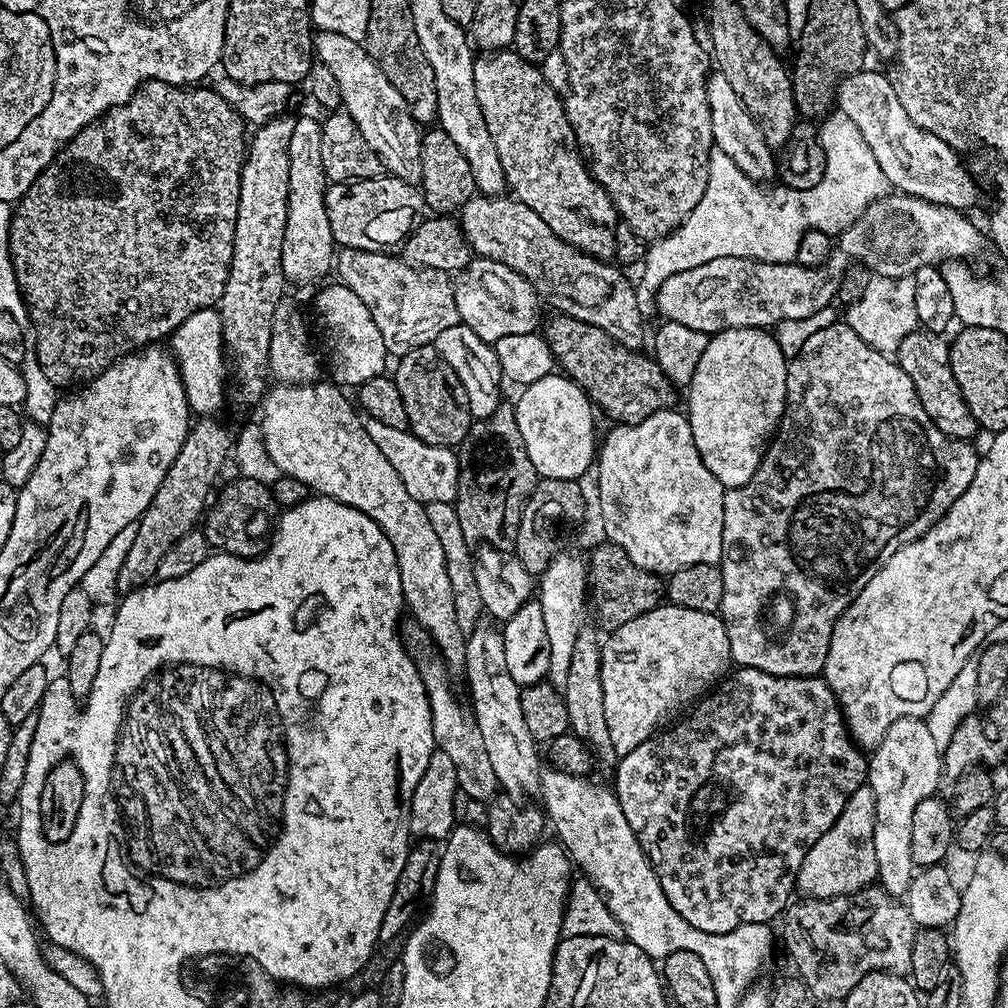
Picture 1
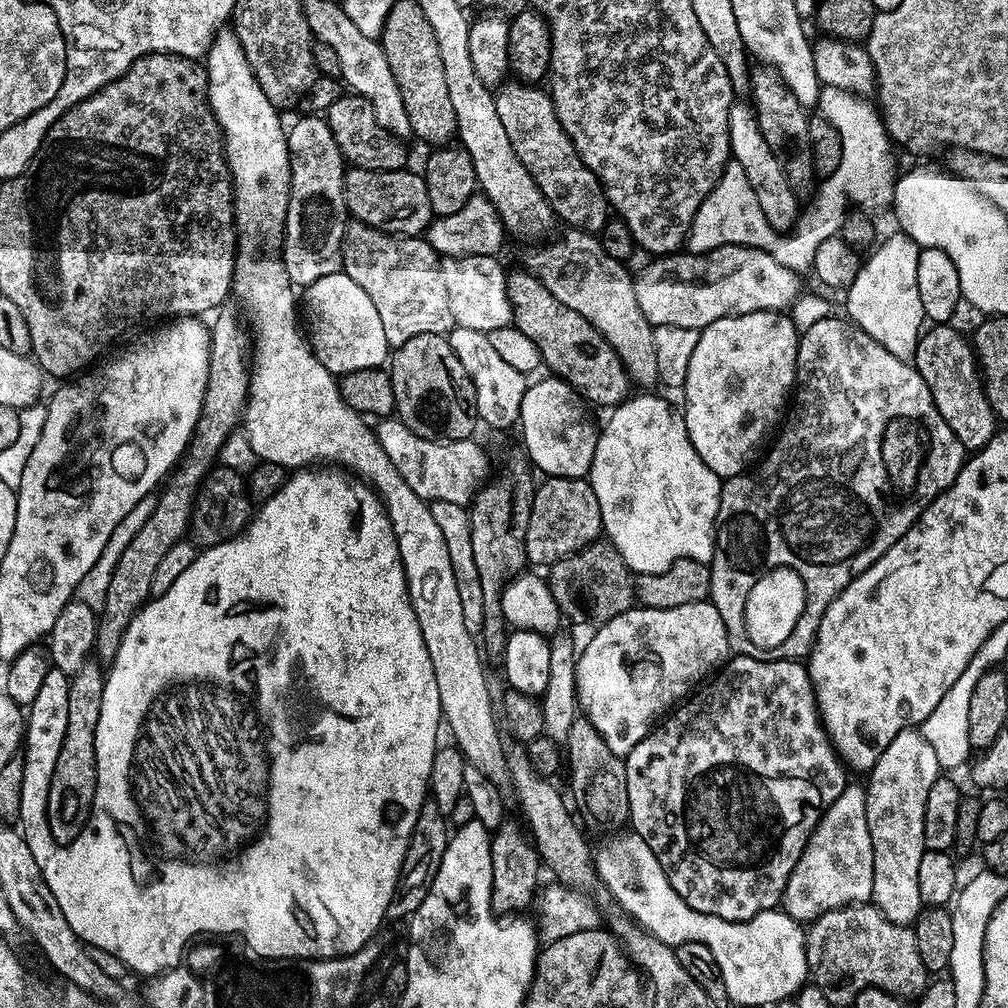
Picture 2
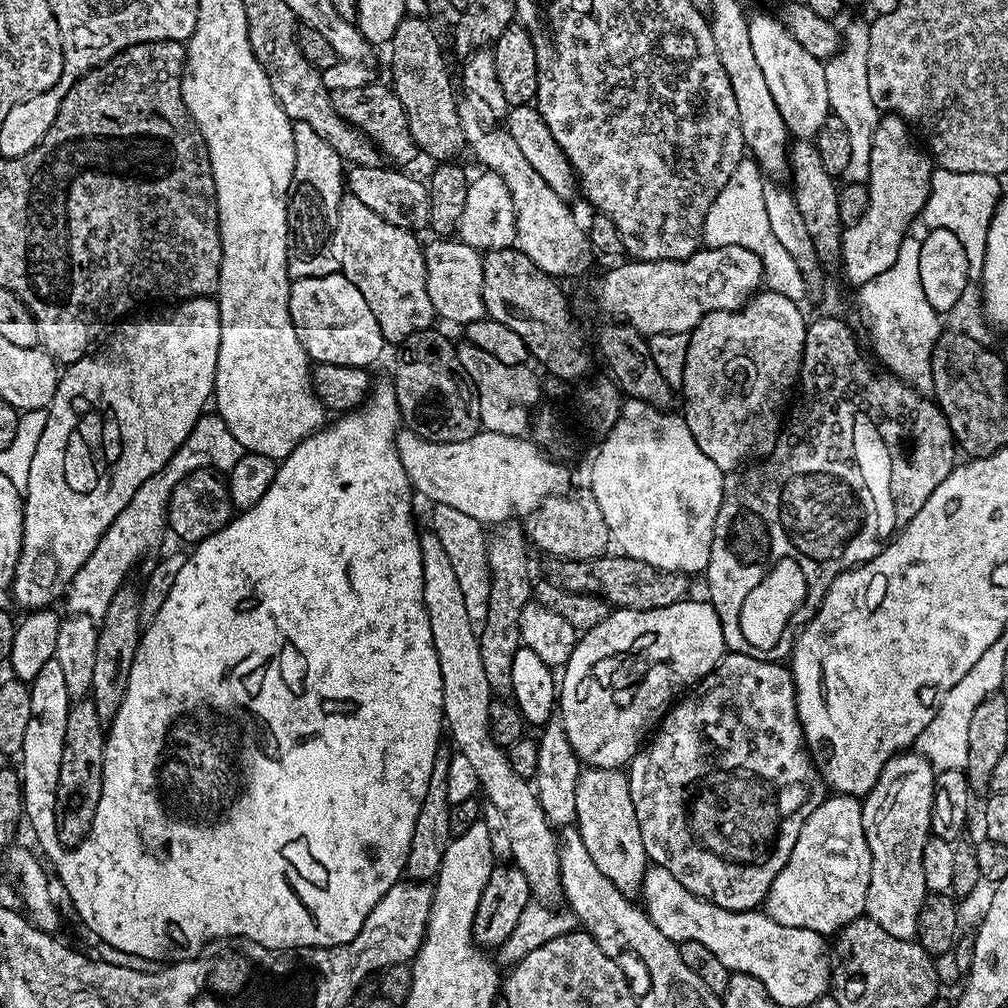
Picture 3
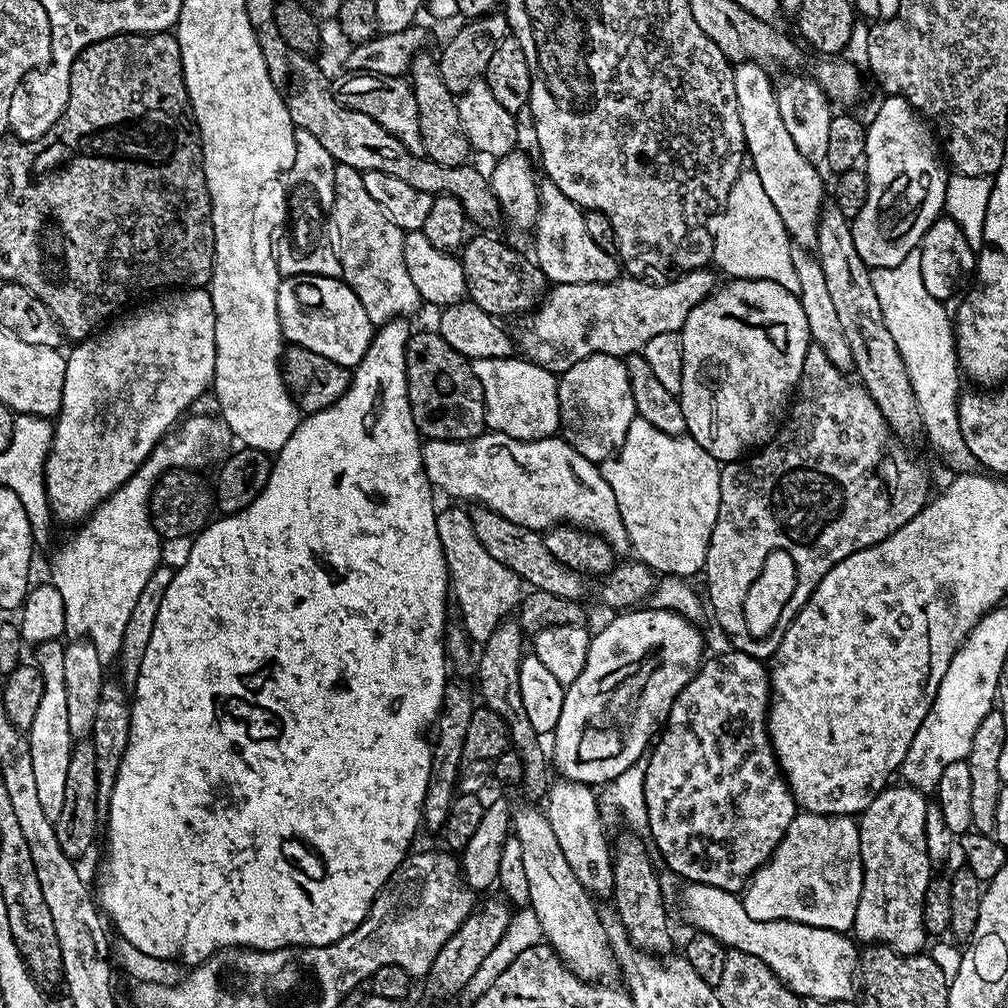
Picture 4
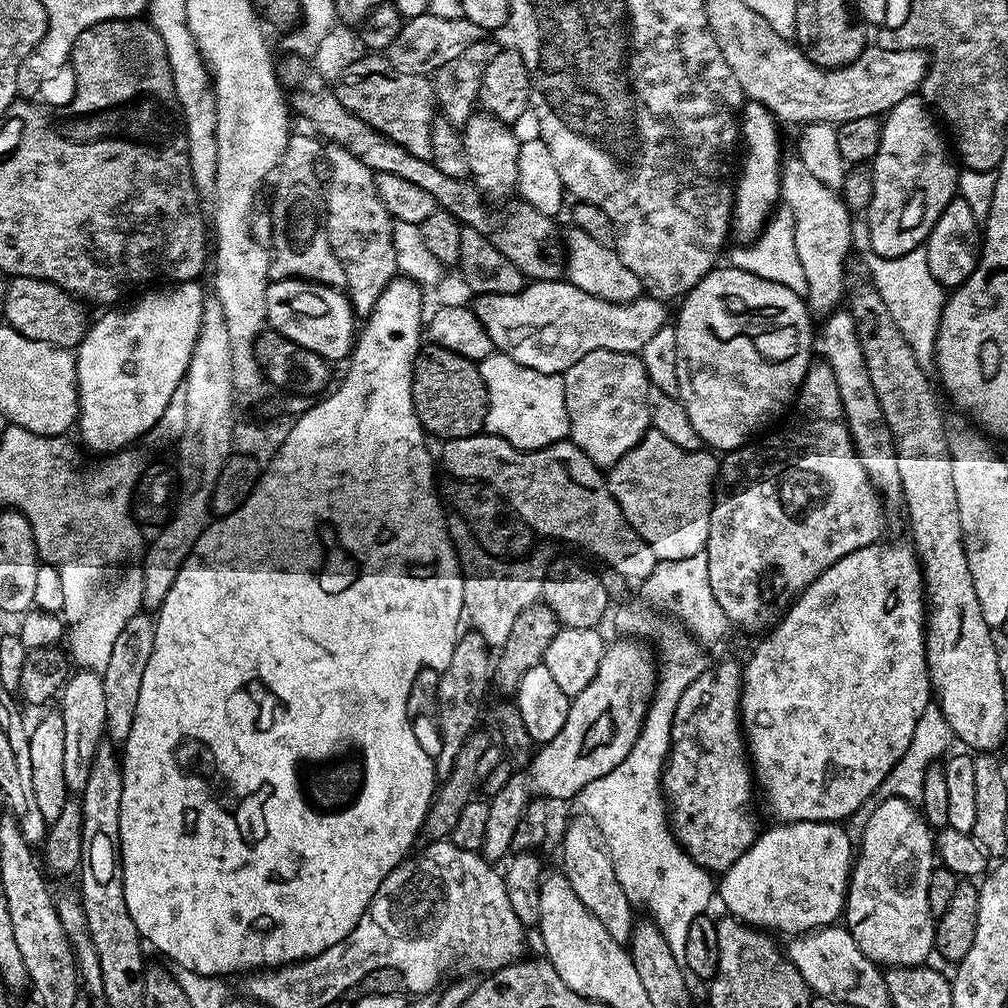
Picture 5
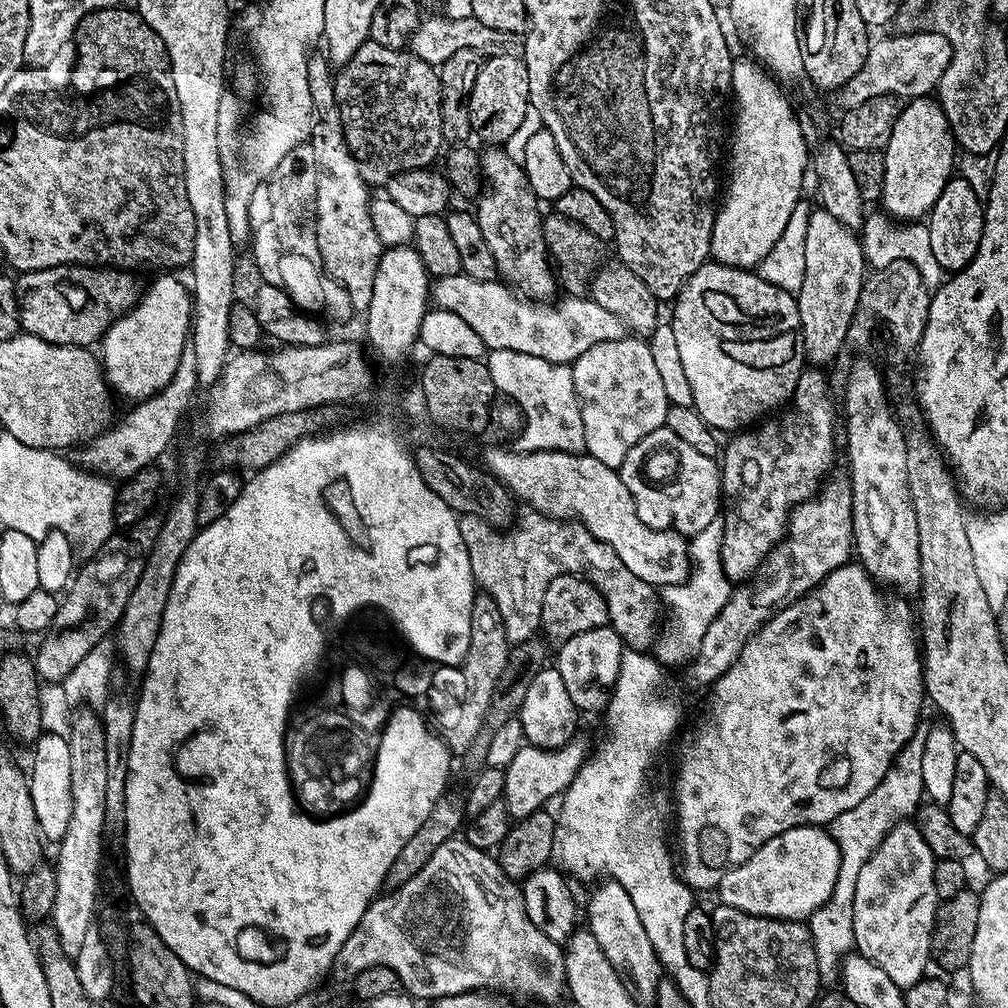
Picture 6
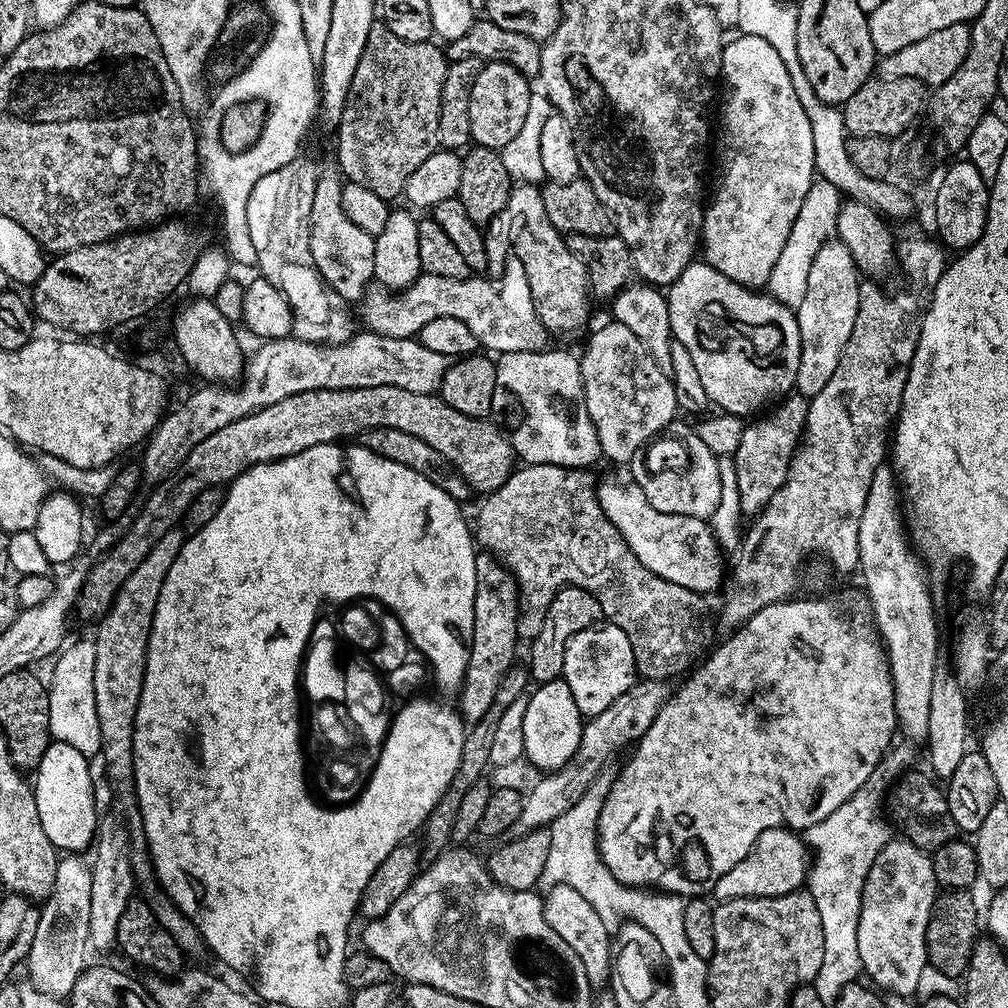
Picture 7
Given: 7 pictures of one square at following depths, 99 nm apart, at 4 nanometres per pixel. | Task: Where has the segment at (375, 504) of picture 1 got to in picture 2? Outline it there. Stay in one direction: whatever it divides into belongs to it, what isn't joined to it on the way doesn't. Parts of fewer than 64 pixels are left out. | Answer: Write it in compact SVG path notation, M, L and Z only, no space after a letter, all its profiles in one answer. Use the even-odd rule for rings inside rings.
M221 30L216 33L216 36L212 39L212 45L210 46L210 50L206 57L206 67L208 70L208 105L212 107L214 118L218 122L221 132L224 133L224 157L228 159L228 172L232 175L232 203L234 205L234 223L236 226L236 235L238 237L236 270L234 273L234 296L237 296L237 298L240 299L241 305L239 304L239 307L242 309L242 312L242 307L244 307L245 313L243 312L243 315L246 317L247 323L250 325L251 335L254 337L254 351L250 357L248 405L244 407L244 418L242 421L244 437L248 439L250 446L254 446L254 454L257 458L263 461L263 463L277 464L278 466L285 468L285 470L304 470L309 466L316 466L321 462L324 462L320 460L329 460L329 462L332 463L329 465L339 466L341 469L347 470L351 475L363 480L364 483L369 485L372 491L380 497L384 505L384 513L388 515L390 522L392 523L394 538L398 542L398 554L402 558L402 566L404 567L404 573L406 574L406 582L408 583L408 597L414 606L414 614L418 618L418 626L422 630L422 642L430 654L430 666L434 666L434 678L438 682L440 714L443 723L446 725L446 732L449 732L449 734L453 736L454 739L452 740L454 741L455 746L460 749L465 761L467 761L471 767L482 770L482 774L486 774L486 778L490 778L494 783L501 786L507 785L509 783L508 757L506 755L505 743L500 742L500 734L496 726L496 720L498 724L497 713L496 716L492 713L492 700L494 700L494 694L488 689L489 677L487 674L484 674L484 666L480 662L482 652L478 647L477 637L470 630L466 630L466 621L462 619L462 602L458 598L458 582L454 582L454 566L450 566L450 553L446 550L446 541L442 539L442 530L438 526L438 522L434 522L434 514L432 513L429 501L423 500L421 496L414 494L414 490L410 490L406 478L402 478L402 474L398 474L398 466L394 466L394 462L390 462L390 458L386 458L386 450L382 450L382 446L378 442L375 431L370 427L370 424L368 428L367 422L369 423L369 421L365 419L361 413L356 412L350 406L346 406L346 402L340 393L337 377L333 376L330 370L326 370L326 366L322 366L322 362L318 362L318 358L312 352L309 341L302 335L301 325L300 328L296 325L296 316L298 320L298 296L297 293L296 296L292 293L292 291L294 291L294 285L290 277L286 274L286 266L284 265L283 259L281 259L277 253L276 256L272 253L272 247L279 249L284 242L284 219L288 213L288 195L290 194L290 178L292 177L292 167L290 166L290 158L288 157L288 138L286 135L286 128L285 125L280 125L280 116L276 113L279 112L277 105L272 104L270 98L266 98L262 86L258 86L258 80L254 78L254 74L246 62L246 56L242 50L242 46L238 42L235 31Z

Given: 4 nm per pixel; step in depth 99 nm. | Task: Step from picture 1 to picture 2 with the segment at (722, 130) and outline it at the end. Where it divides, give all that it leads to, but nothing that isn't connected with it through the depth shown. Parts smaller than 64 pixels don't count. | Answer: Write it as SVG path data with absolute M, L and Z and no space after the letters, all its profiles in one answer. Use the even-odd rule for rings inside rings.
M733 103L728 119L728 141L732 151L731 159L742 170L746 170L746 178L750 181L750 190L754 190L754 198L758 198L758 206L766 218L766 222L775 232L781 234L792 230L796 225L798 207L796 208L797 189L786 178L781 157L766 146L766 138L762 138L762 130L758 130L756 113L747 103Z

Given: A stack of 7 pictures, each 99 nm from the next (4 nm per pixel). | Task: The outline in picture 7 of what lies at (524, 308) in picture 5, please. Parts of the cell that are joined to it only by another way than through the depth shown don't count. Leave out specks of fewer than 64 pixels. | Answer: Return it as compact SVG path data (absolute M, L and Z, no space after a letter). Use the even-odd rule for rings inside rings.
M422 274L409 288L393 294L389 289L372 286L363 293L358 307L364 315L363 327L380 336L402 338L415 337L434 318L458 318L466 322L466 327L478 338L480 348L492 354L506 352L545 351L546 332L539 323L527 324L522 317L500 297L500 292L491 284L491 279L473 274L466 280L458 278L438 278L438 274Z

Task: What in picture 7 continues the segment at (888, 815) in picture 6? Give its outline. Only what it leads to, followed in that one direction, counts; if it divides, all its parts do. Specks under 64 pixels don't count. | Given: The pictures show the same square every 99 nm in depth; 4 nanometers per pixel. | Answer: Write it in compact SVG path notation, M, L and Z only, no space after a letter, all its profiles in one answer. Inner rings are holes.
M893 743L878 762L878 766L874 766L874 774L870 774L870 778L866 778L864 785L854 790L854 794L850 794L850 798L846 798L846 802L842 802L842 806L834 810L834 814L822 818L822 822L814 822L814 826L805 828L802 832L802 839L808 845L810 853L810 871L806 890L814 898L814 904L818 906L818 915L822 918L822 966L818 969L814 985L818 997L828 1006L834 1004L847 983L857 982L862 976L862 958L858 954L858 914L862 910L862 890L870 874L870 866L874 866L874 858L878 858L878 854L894 836L893 825L886 815L884 795L887 792L889 795L893 785L915 765L912 763L916 760L916 752L912 749L915 747L911 743L903 743Z

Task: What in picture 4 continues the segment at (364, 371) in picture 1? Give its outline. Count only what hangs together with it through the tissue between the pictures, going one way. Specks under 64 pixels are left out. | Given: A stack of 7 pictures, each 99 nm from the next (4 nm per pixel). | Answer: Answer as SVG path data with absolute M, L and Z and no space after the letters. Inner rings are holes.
M334 276L283 277L278 286L278 322L288 344L314 350L314 354L322 354L322 358L330 358L330 362L338 362L338 366L349 370L356 369L362 362L374 335L374 326L370 318L366 318L366 309L358 302L358 294L354 294L343 279Z

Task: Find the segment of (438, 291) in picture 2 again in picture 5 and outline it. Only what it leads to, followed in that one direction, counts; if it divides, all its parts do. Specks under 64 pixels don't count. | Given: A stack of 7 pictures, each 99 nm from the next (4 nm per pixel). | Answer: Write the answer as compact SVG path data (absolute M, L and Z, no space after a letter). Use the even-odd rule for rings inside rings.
M329 143L322 152L323 163L328 163L328 180L323 185L322 215L328 231L328 241L344 271L346 295L352 301L352 311L366 318L374 310L382 290L398 272L394 250L392 225L382 198L378 198L376 178L350 150Z

